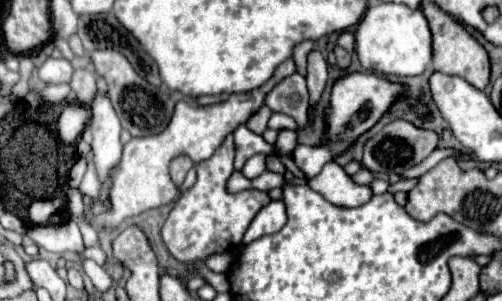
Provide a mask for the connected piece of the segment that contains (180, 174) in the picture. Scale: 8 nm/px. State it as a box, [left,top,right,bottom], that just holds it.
[170,156,194,186]

